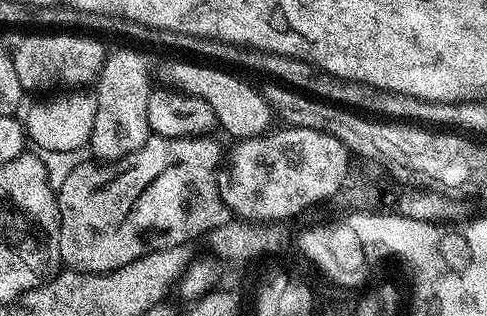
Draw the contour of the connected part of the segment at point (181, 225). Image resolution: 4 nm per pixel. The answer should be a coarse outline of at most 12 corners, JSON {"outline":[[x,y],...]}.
{"outline":[[215,137],[88,161],[61,263],[105,274],[230,220]]}

